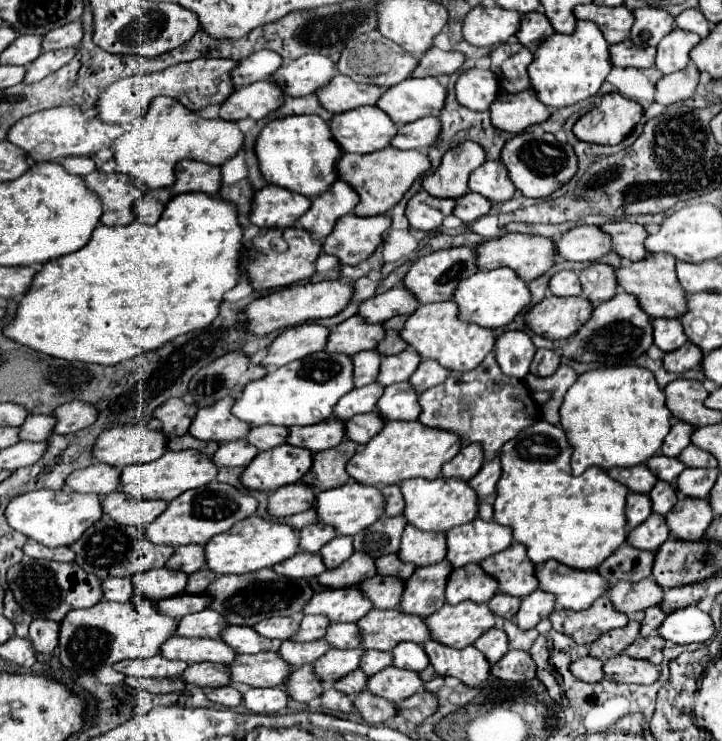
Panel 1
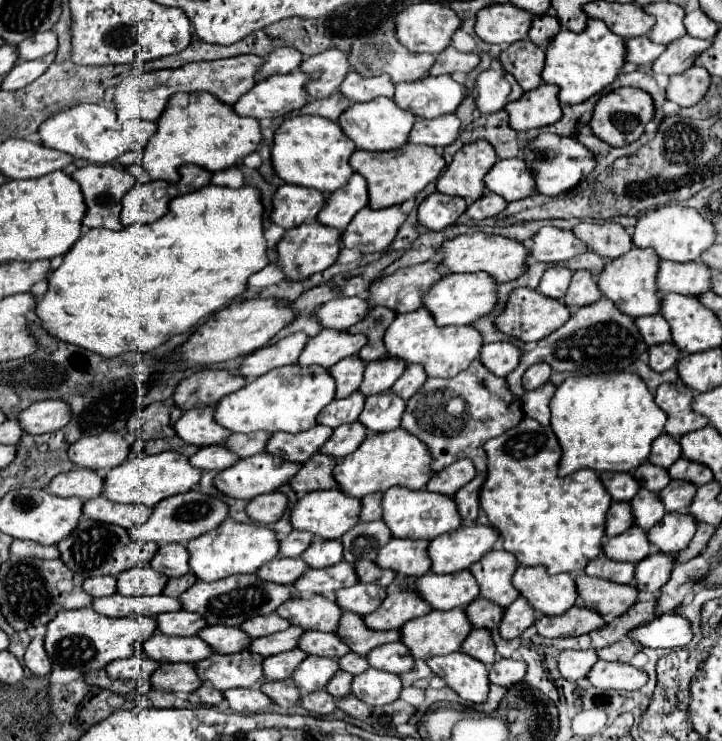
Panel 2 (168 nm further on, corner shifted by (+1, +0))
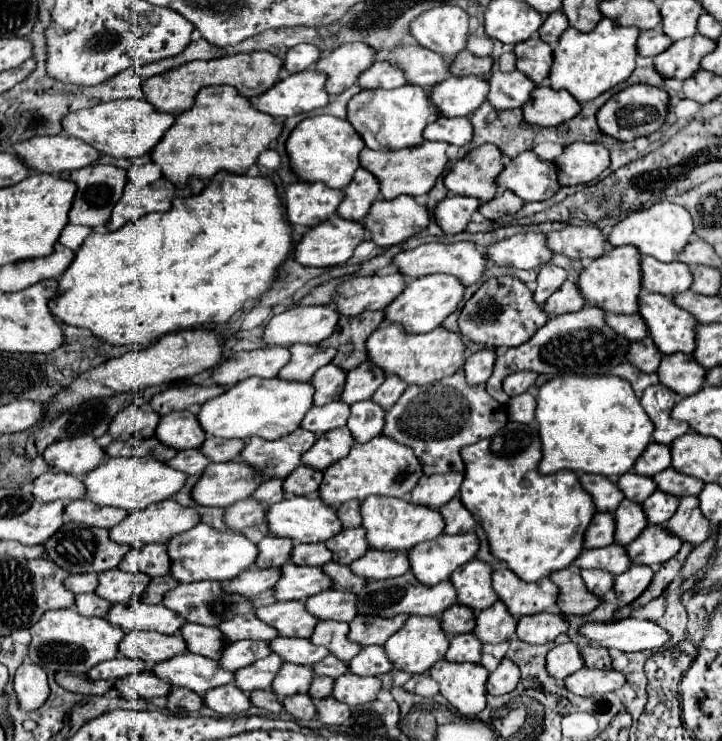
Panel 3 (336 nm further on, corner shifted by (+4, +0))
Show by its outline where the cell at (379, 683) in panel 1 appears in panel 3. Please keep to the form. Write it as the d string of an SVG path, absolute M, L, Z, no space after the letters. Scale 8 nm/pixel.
M343 673L335 679L333 697L351 707L373 701L381 689L381 681L375 677L353 677L351 673Z

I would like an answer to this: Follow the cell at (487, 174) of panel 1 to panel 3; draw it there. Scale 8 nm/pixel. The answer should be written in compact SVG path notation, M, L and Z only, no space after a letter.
M533 151L511 159L497 183L503 189L515 191L525 201L545 201L561 189L555 163L537 157Z

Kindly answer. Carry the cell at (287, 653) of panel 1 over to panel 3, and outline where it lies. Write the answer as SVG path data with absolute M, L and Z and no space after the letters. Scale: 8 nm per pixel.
M269 655L235 671L233 683L245 693L251 693L255 689L271 689L271 679L275 677L275 671L279 671L281 665L283 659L279 659L279 655Z

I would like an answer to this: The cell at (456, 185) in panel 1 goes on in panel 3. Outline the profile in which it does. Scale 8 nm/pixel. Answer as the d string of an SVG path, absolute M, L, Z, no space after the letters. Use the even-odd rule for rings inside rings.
M483 145L471 151L465 159L457 161L445 177L445 187L457 195L469 195L481 203L493 199L499 191L497 177L505 169L503 153L495 145ZM485 193L485 195L473 195Z

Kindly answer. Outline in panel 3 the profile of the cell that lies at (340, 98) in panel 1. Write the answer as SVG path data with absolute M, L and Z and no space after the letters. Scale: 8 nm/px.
M375 61L373 67L369 67L357 81L363 89L395 89L401 87L405 81L405 73L399 65L389 61Z

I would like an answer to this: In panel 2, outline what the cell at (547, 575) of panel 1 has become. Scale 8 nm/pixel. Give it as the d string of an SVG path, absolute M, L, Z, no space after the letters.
M520 565L512 577L514 587L544 615L562 615L578 599L572 575L548 575L546 567Z

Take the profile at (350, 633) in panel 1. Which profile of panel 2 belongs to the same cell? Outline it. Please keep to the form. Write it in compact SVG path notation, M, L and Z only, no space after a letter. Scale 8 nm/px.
M306 631L298 647L302 647L310 655L322 655L322 657L342 657L350 651L344 639L340 639L336 633L324 633L324 631Z

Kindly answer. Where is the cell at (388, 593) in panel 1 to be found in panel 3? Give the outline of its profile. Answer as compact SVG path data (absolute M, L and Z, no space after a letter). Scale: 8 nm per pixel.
M323 591L311 595L305 609L319 621L351 621L355 617L355 595L345 591Z

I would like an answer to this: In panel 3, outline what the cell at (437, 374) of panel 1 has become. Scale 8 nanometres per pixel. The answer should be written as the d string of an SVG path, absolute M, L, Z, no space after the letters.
M387 375L387 379L381 383L381 387L371 395L371 401L387 411L395 405L395 401L401 397L405 387L407 385L403 383L403 379L393 379L393 375Z

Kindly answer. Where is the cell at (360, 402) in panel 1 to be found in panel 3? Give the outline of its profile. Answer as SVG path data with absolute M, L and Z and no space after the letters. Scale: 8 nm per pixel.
M339 401L327 403L323 407L311 407L301 421L301 429L307 429L315 435L323 435L329 429L347 425L347 415L349 415L349 405Z

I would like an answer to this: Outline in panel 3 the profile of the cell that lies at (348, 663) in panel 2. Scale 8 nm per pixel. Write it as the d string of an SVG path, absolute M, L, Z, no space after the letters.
M327 655L323 661L313 665L313 675L325 675L325 677L337 679L343 673L347 673L347 665L339 659L335 659L333 655Z

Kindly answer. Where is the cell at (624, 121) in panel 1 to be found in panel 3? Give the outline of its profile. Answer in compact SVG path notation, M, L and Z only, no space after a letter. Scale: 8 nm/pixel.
M631 85L619 93L615 93L599 111L597 111L597 123L599 129L617 139L617 141L633 141L643 135L651 135L659 131L665 123L667 115L667 105L669 105L669 95L667 91L651 85Z

